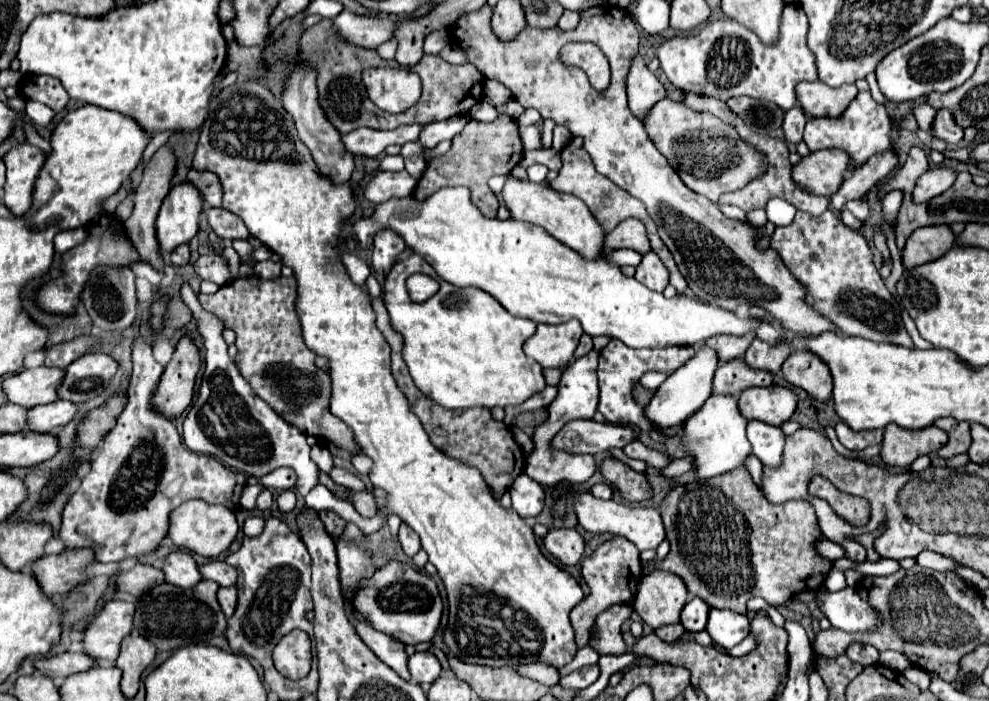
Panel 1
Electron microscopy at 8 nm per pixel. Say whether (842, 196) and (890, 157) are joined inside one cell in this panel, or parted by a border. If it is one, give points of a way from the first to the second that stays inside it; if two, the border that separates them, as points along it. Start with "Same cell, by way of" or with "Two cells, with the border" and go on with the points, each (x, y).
Same cell, by way of (867, 181)

